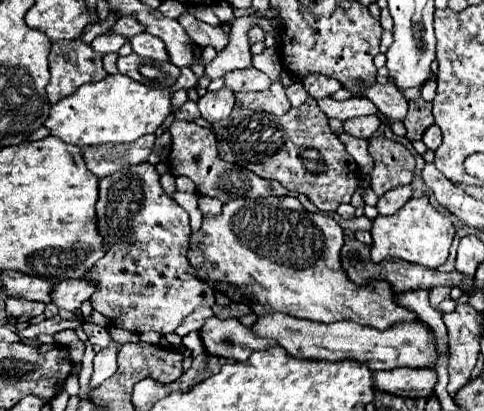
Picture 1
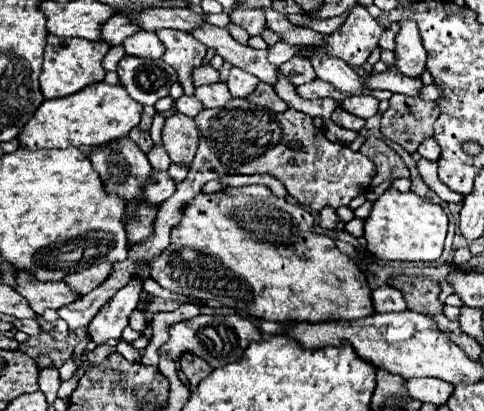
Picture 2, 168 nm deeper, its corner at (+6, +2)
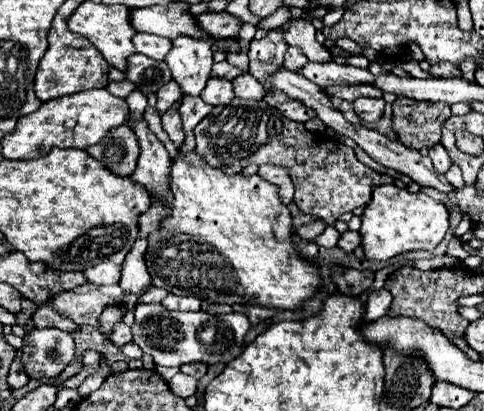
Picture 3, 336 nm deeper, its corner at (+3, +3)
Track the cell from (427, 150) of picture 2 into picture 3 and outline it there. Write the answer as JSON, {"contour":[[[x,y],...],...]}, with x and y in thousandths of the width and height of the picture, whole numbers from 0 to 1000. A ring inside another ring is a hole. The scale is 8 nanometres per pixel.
{"contour":[[[901,350],[897,360],[888,360],[888,365],[884,365],[884,380],[888,380],[888,389],[893,389],[897,409],[901,409],[909,423],[921,423],[921,418],[926,418],[926,409],[934,404],[926,370],[921,370],[909,350]]]}

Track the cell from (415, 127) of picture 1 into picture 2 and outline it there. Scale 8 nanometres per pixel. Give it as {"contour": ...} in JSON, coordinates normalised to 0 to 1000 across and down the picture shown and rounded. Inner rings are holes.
{"contour":[[[816,226],[804,241],[804,265],[787,280],[787,319],[800,338],[853,372],[878,333],[895,328],[903,285],[907,265],[899,246]]]}

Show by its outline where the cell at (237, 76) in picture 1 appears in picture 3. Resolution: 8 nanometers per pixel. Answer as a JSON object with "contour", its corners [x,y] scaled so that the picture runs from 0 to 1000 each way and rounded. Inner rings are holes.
{"contour":[[[508,175],[504,185],[492,185],[483,200],[483,229],[492,238],[521,238],[521,243],[541,243],[550,234],[545,209],[525,195],[525,185],[517,175]]]}

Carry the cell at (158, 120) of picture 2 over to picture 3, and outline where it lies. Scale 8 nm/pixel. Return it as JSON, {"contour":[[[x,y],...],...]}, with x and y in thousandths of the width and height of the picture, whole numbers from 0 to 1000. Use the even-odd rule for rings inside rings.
{"contour":[[[351,195],[347,204],[339,204],[339,209],[326,219],[326,253],[322,253],[326,273],[333,280],[339,277],[339,273],[347,268],[347,258],[355,258],[360,248],[372,243],[372,234],[376,234],[372,209],[368,209],[360,195]]]}

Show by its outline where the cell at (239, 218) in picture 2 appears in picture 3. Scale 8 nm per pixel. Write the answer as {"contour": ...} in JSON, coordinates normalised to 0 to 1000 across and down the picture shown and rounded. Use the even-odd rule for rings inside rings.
{"contour":[[[368,370],[351,404],[351,467],[360,477],[351,521],[335,535],[326,564],[306,574],[306,603],[298,618],[314,691],[347,706],[351,715],[401,715],[442,730],[450,715],[492,715],[545,745],[574,754],[607,754],[661,701],[657,652],[632,637],[599,594],[603,526],[579,491],[574,457],[554,448],[533,423],[471,428],[438,409],[405,370]]]}

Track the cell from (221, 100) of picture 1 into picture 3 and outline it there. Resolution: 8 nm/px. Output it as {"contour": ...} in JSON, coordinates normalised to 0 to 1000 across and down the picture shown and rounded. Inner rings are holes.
{"contour":[[[438,185],[426,204],[426,214],[417,219],[417,243],[450,258],[450,253],[471,253],[483,238],[483,219],[479,219],[479,200],[475,195],[459,195],[450,185]]]}

